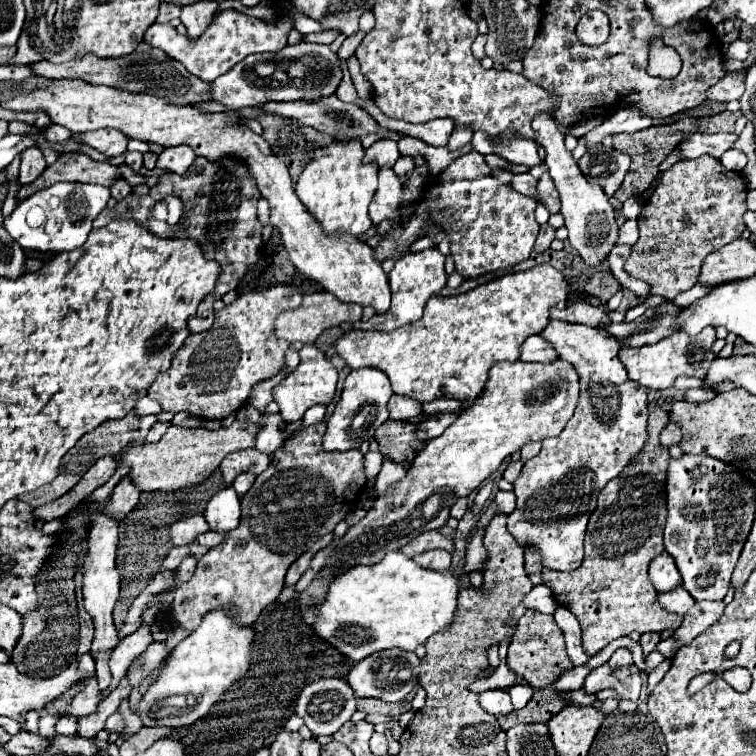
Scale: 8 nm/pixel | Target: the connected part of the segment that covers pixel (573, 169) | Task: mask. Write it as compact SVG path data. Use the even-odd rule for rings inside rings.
M541 114L539 118L535 118L535 132L539 134L535 142L545 148L545 154L547 154L545 164L549 166L549 176L553 178L555 188L561 196L561 214L565 218L565 228L569 230L569 242L583 258L585 266L593 270L609 256L611 248L617 244L617 238L619 238L613 206L609 204L609 198L605 196L601 186L589 184L587 178L581 174L571 152L565 148L563 144L565 136L557 130L553 118L547 118L547 114Z

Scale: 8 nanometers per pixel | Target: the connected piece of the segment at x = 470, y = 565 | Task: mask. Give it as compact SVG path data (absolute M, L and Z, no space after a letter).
M481 528L479 532L473 534L473 540L467 548L467 560L465 560L463 572L479 570L479 568L483 568L485 562L487 562L487 550L483 548L483 528Z

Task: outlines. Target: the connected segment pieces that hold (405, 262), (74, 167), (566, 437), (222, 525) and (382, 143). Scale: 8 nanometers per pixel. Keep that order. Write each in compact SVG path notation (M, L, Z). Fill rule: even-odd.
M433 246L421 252L407 252L403 258L399 258L389 272L389 284L391 284L391 308L383 316L371 318L371 330L395 330L399 326L411 324L421 318L425 302L439 294L439 290L445 286L447 274L445 274L445 256Z
M69 152L69 154L61 154L61 158L55 164L47 166L47 170L35 182L21 186L17 192L17 200L23 200L27 198L27 194L41 190L43 186L61 182L61 180L111 186L115 178L119 178L117 166L111 166L107 162L95 162L89 156L79 154L79 152Z
M549 320L549 324L539 332L541 338L553 344L559 358L571 362L579 370L581 396L573 418L567 422L557 438L545 438L541 452L523 464L521 476L513 482L513 492L517 496L517 508L507 518L507 528L519 546L539 552L541 564L551 570L575 570L583 562L583 536L591 512L597 508L597 494L611 480L617 478L623 468L641 452L647 440L647 388L639 392L639 386L631 382L625 366L619 362L619 344L607 334L581 324L567 324L561 320Z
M233 486L221 488L217 494L213 494L203 510L203 516L211 530L217 530L217 532L233 530L241 518L239 496L233 490Z
M379 140L379 142L375 142L367 152L365 152L365 156L363 156L363 162L375 162L375 164L379 164L381 168L383 166L393 166L395 162L397 162L397 158L399 158L401 154L399 154L399 150L397 150L397 142L393 142L393 140Z

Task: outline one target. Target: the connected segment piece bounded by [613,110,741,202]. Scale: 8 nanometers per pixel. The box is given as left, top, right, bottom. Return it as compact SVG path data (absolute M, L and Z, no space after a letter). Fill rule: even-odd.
M721 112L721 114L713 114L707 118L683 118L677 120L673 124L661 124L661 126L651 126L633 134L615 134L613 136L613 146L625 154L631 156L633 160L633 168L627 172L621 188L615 192L615 198L619 202L625 202L633 196L641 196L653 182L653 178L659 174L659 164L665 160L665 156L677 146L681 144L685 138L689 138L695 132L733 132L733 124L735 120L741 116L741 112Z

